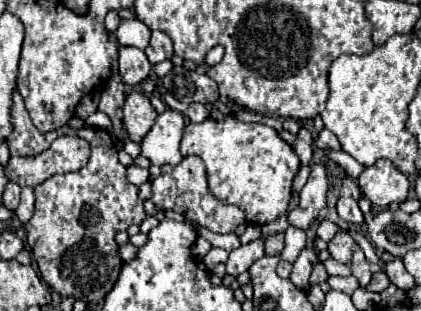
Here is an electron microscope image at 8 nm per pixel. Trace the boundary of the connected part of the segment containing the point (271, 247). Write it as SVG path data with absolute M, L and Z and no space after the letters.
M274 233L264 239L264 251L266 255L278 255L284 247L284 233Z

